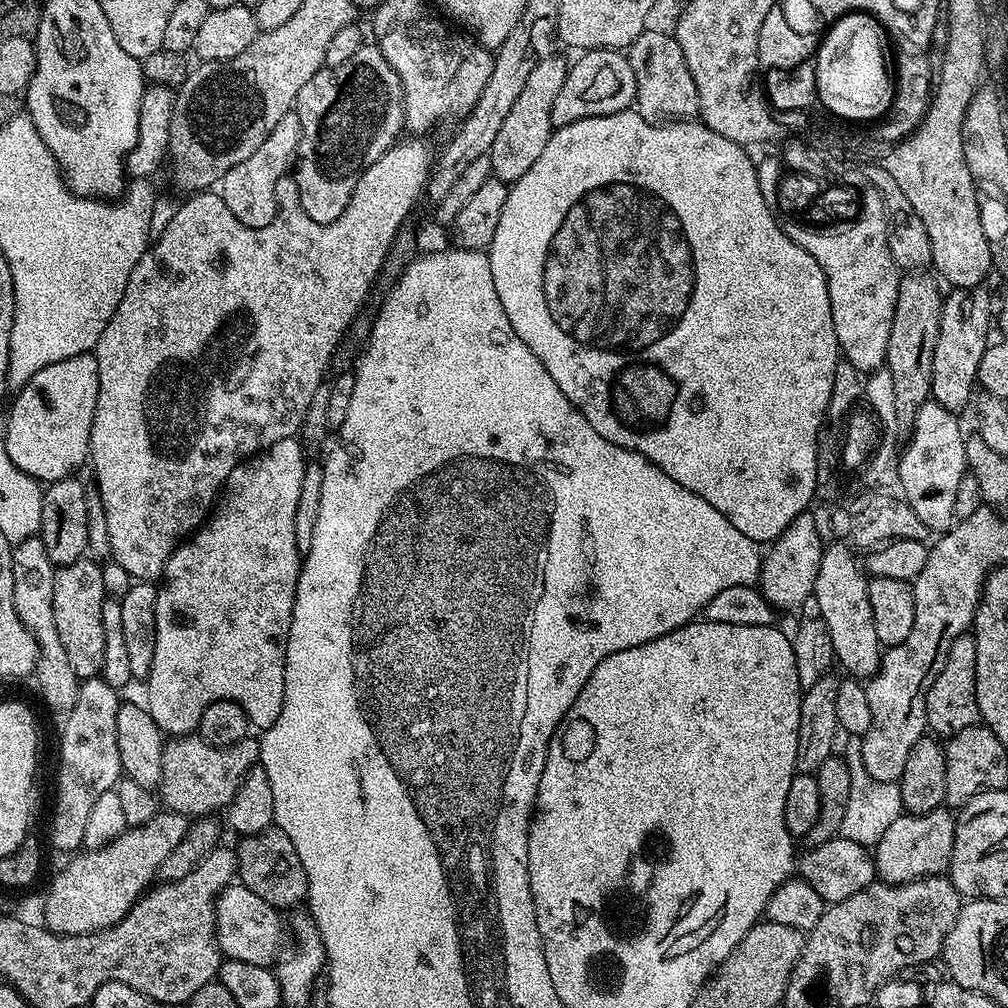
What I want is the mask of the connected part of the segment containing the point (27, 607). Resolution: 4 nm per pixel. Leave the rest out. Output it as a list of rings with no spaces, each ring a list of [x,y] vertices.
[[[39,535],[26,538],[12,549],[12,569],[14,570],[14,610],[18,618],[34,634],[40,644],[40,657],[36,663],[34,681],[40,687],[40,696],[61,714],[67,713],[80,693],[81,680],[74,674],[74,666],[70,666],[70,658],[66,658],[66,649],[58,638],[58,626],[54,626],[54,578],[57,565],[50,562],[44,544]]]

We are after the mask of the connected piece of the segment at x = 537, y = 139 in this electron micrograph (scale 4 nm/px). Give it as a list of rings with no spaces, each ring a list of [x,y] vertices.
[[[549,54],[541,56],[540,60],[530,70],[530,79],[522,94],[518,94],[514,106],[510,106],[510,114],[506,114],[506,122],[502,122],[502,130],[498,130],[498,138],[494,138],[491,150],[492,174],[499,180],[514,182],[538,162],[542,150],[546,150],[546,142],[554,131],[550,110],[554,106],[554,98],[558,98],[558,90],[566,78],[570,64],[560,56]]]

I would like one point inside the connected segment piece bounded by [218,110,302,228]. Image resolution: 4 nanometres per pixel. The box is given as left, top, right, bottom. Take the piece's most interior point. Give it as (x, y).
(250, 189)

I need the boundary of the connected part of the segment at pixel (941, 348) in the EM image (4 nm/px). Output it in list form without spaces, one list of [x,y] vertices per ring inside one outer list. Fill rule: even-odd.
[[[987,287],[978,288],[952,288],[944,296],[944,305],[940,315],[940,325],[938,326],[938,342],[934,346],[934,370],[930,378],[932,387],[931,399],[935,403],[941,404],[945,410],[953,414],[960,414],[964,407],[971,405],[974,400],[974,391],[978,384],[980,374],[980,363],[982,354],[989,348],[988,323],[994,320],[994,300],[988,297]]]

